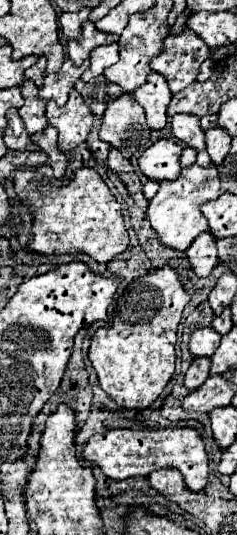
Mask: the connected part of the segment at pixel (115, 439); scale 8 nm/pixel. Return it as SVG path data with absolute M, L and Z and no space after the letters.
M110 429L96 433L84 447L82 457L96 463L102 473L112 481L122 481L128 477L148 477L156 469L178 469L184 477L184 485L190 491L202 491L208 483L208 455L204 451L204 441L196 429Z

